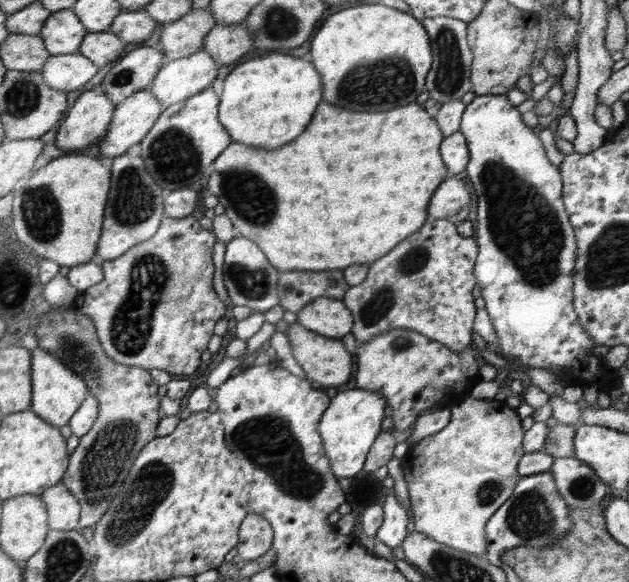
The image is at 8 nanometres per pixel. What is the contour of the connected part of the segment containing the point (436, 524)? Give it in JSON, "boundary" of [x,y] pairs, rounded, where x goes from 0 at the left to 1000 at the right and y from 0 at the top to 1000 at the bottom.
{"boundary":[[[736,682],[731,694],[717,701],[717,720],[704,739],[668,756],[650,771],[638,796],[650,842],[658,911],[709,940],[747,954],[769,954],[774,940],[773,899],[808,859],[827,821],[822,801],[835,778],[830,768],[833,749],[835,741],[820,704],[801,691]]]}

